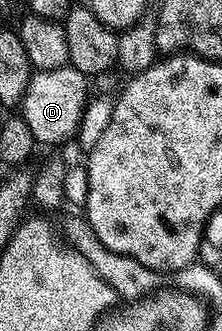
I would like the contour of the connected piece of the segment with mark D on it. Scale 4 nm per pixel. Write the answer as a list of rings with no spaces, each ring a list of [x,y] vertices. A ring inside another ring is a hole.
[[[70,65],[61,69],[35,71],[32,74],[29,89],[25,89],[25,97],[21,104],[21,118],[25,125],[29,125],[36,144],[63,143],[66,139],[76,138],[79,122],[89,98],[87,83],[88,76],[82,75],[76,67]]]

